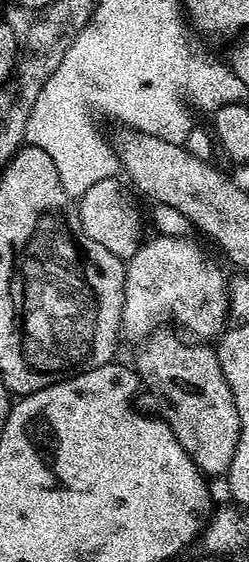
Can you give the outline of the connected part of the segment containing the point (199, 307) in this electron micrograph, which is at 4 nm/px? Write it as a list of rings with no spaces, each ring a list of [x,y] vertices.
[[[158,235],[153,238],[147,238],[126,263],[122,335],[142,341],[161,324],[158,323],[161,319],[175,319],[183,332],[194,334],[191,336],[195,340],[210,341],[221,336],[230,313],[228,275],[190,237]]]

